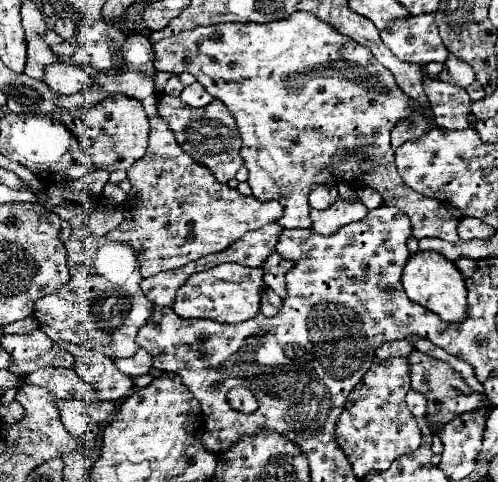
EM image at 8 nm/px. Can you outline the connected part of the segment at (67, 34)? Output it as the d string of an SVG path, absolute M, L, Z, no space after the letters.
M57 19L53 29L63 41L71 41L75 37L75 25L73 25L71 19Z

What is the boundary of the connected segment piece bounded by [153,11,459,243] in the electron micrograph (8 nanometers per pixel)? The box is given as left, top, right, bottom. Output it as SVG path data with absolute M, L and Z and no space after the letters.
M297 11L297 13L289 15L287 19L273 21L273 23L221 23L221 25L197 27L197 29L179 33L179 35L169 37L169 39L161 39L159 43L153 45L153 51L155 51L155 69L157 71L171 71L171 73L183 73L183 71L187 71L187 73L195 75L197 81L215 99L223 101L227 105L227 109L233 113L237 129L239 129L239 135L241 135L241 141L243 141L243 145L241 145L241 157L245 161L245 167L249 169L247 183L249 183L249 187L253 191L253 197L257 197L261 201L275 199L275 201L279 201L285 207L283 217L277 221L283 229L309 227L309 203L307 203L307 197L309 197L313 185L347 183L347 185L353 185L353 187L369 187L369 189L377 191L383 197L385 205L401 209L411 219L413 237L417 237L417 239L423 239L423 237L441 237L441 239L445 239L449 243L457 243L459 241L459 235L457 235L457 223L459 221L447 213L447 207L441 201L437 201L437 199L429 199L429 197L419 195L413 189L409 189L401 181L401 175L395 169L393 151L391 151L391 145L389 145L389 133L391 133L391 127L411 111L411 107L413 107L411 99L393 83L393 75L389 73L389 69L385 69L373 57L373 53L367 47L357 45L357 41L353 41L353 39L349 39L349 37L333 31L331 25L325 25L325 21L321 21L319 17L313 17L313 13Z

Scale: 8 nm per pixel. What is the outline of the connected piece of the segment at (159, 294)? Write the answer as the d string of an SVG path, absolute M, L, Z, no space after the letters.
M175 269L169 273L159 273L141 281L141 291L149 297L151 303L161 307L173 307L177 289L187 281L187 273L183 269Z

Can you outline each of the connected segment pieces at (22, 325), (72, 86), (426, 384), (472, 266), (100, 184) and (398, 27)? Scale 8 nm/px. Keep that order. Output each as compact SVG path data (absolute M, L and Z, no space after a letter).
M27 317L27 319L13 321L13 323L5 325L5 327L3 327L3 335L9 335L9 333L19 333L19 335L23 335L23 333L31 333L31 331L35 331L37 327L39 327L37 321L35 321L33 317Z
M65 63L47 65L45 67L45 83L59 95L73 95L73 93L79 93L93 85L91 77L81 67L65 65Z
M413 349L413 353L407 357L409 359L409 379L411 379L411 389L425 395L427 399L427 421L429 427L435 431L437 425L443 425L447 421L451 421L451 417L457 417L465 411L473 411L477 407L481 407L481 393L475 393L463 379L461 375L445 361L437 361L435 357L429 357L417 349Z
M461 257L455 261L455 267L461 271L463 277L471 277L477 271L477 265L479 265L479 259L469 259L469 257Z
M95 169L95 171L87 173L87 175L81 177L81 179L67 181L67 185L73 187L73 189L77 189L77 191L83 191L83 193L87 193L87 195L101 195L101 191L103 191L107 179L109 179L109 173L107 173L107 171Z
M419 15L407 21L395 21L385 31L381 31L381 39L395 57L407 63L445 63L445 57L449 55L445 45L441 43L433 15Z

